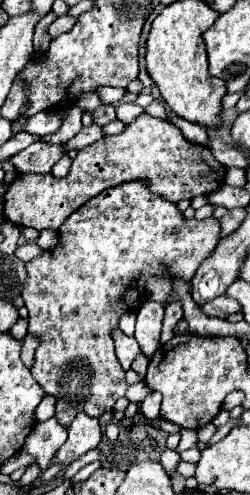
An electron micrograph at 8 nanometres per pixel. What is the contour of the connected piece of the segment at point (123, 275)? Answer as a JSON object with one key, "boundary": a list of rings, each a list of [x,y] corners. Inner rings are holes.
{"boundary":[[[131,181],[111,187],[81,205],[61,225],[59,245],[53,251],[43,251],[43,255],[25,265],[27,281],[21,287],[21,297],[29,311],[29,331],[41,339],[31,375],[49,395],[59,399],[55,417],[61,425],[67,427],[81,411],[91,417],[101,417],[125,395],[129,385],[115,357],[111,331],[123,313],[137,309],[143,303],[141,299],[147,299],[145,283],[149,277],[165,275],[191,281],[199,263],[203,263],[219,243],[219,225],[215,225],[215,221],[213,217],[203,221],[185,219],[175,203],[153,197],[147,183]]]}

